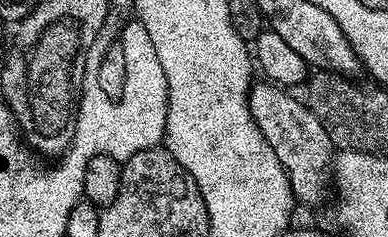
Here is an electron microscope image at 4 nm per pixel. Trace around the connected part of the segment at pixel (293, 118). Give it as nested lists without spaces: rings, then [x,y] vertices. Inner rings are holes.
[[[274,83],[262,84],[252,84],[247,99],[253,119],[261,135],[265,135],[269,147],[273,147],[273,155],[281,159],[281,167],[285,167],[296,202],[300,206],[319,205],[323,196],[329,193],[328,173],[333,165],[333,146],[329,135],[325,135],[321,119],[317,119],[317,115],[313,115],[313,111],[300,98],[298,101],[291,94],[294,92]]]

